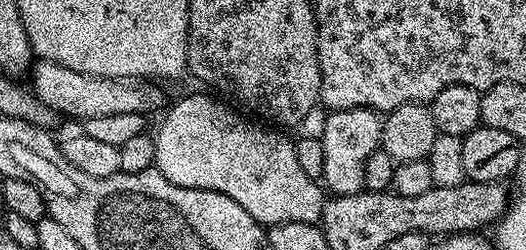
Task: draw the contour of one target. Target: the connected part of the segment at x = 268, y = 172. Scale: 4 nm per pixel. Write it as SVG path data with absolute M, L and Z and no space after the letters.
M190 95L182 99L166 115L154 139L154 162L169 183L181 187L199 187L205 191L219 191L263 225L276 223L312 223L322 218L324 191L321 186L296 161L296 149L291 140L281 135L281 130L265 131L246 119L241 119L230 107L209 99L206 95Z

